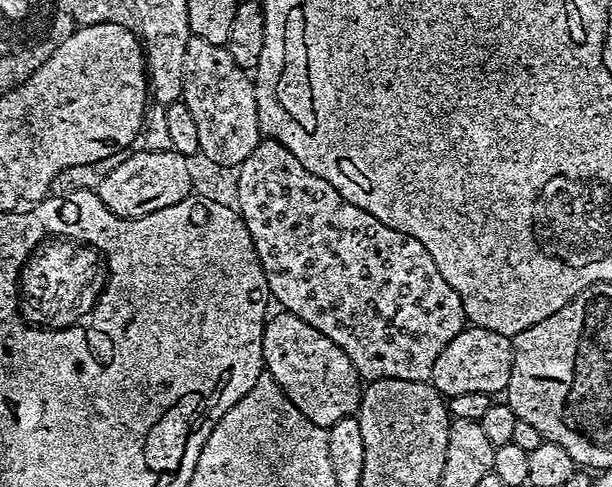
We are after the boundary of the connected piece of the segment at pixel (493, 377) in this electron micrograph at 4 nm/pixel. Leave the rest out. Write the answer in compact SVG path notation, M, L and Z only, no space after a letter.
M472 330L465 334L438 362L431 387L449 406L459 406L470 398L500 398L512 381L512 350L509 341L491 332Z

